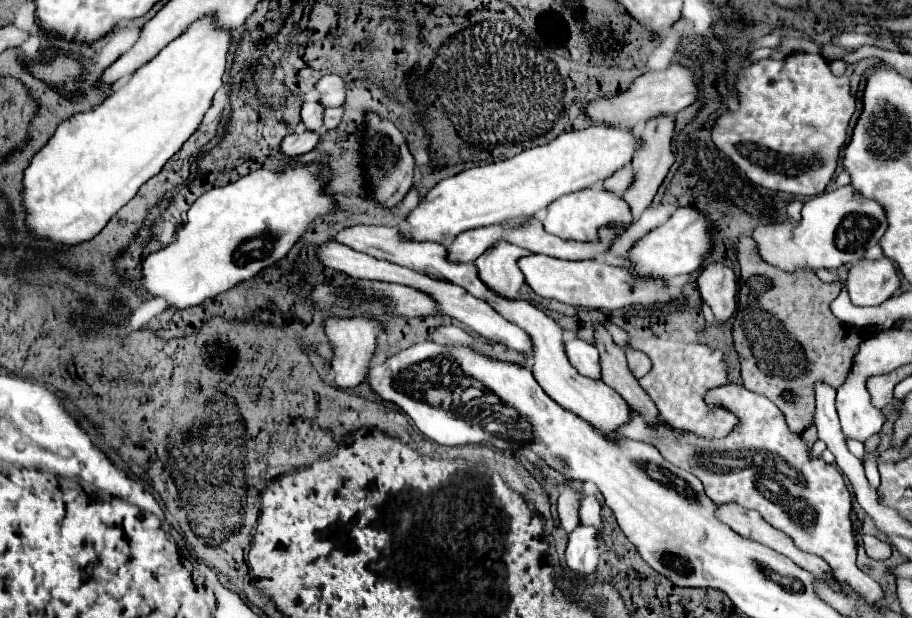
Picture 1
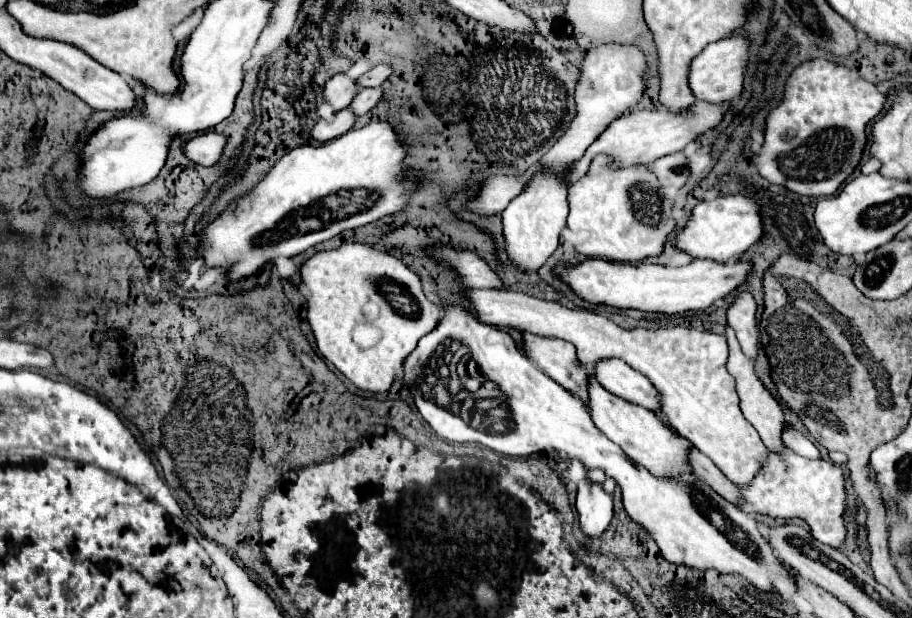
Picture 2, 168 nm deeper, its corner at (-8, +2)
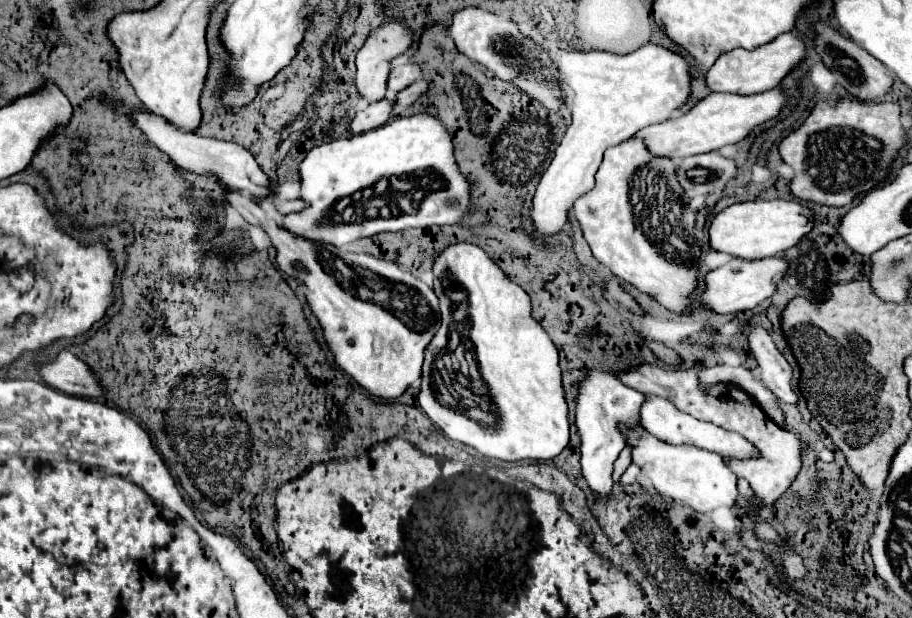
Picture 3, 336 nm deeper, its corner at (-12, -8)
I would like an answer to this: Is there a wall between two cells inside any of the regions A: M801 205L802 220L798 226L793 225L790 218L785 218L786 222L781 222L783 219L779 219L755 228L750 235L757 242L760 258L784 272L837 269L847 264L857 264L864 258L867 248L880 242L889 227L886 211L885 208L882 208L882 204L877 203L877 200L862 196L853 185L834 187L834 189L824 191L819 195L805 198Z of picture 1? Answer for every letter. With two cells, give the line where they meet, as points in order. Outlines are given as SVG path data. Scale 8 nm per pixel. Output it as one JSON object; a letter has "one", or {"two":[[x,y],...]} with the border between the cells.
{"A":"one"}

